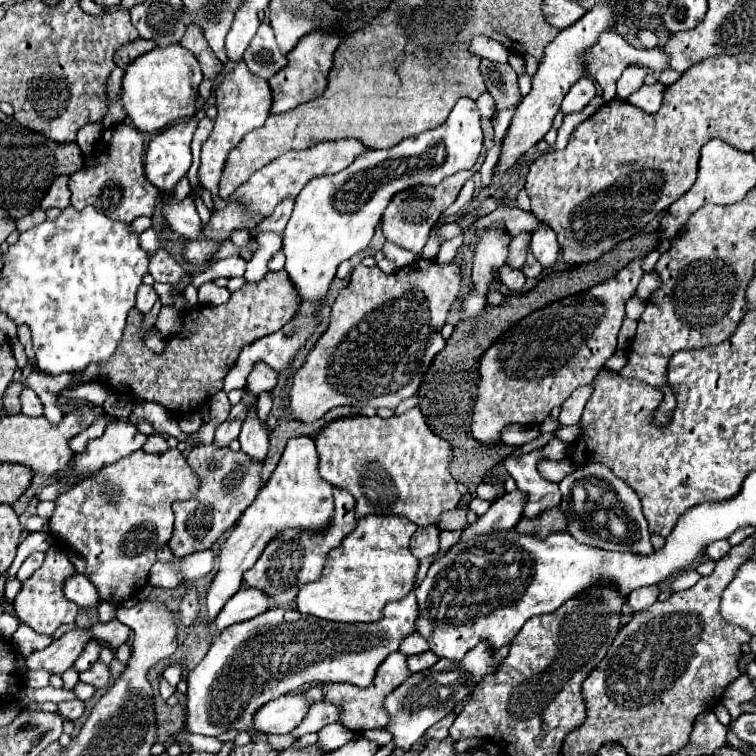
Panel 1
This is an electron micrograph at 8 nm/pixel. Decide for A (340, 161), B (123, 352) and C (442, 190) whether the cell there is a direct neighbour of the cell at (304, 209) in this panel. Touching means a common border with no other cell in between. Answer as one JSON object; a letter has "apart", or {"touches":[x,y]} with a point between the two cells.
{"A":{"touches":[331,174]},"B":{"touches":[293,284]},"C":{"touches":[444,178]}}

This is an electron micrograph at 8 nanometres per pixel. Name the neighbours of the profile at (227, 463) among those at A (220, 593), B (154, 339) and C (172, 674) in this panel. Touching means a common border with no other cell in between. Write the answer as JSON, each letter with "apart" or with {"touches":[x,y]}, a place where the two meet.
{"A":{"touches":[246,508]},"B":"apart","C":"apart"}

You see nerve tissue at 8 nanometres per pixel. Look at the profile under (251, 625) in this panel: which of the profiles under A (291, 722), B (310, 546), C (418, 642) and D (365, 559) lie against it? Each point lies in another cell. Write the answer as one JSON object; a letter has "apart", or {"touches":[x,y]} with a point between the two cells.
{"A":{"touches":[272,700]},"B":{"touches":[281,606]},"C":{"touches":[405,638]},"D":{"touches":[350,622]}}

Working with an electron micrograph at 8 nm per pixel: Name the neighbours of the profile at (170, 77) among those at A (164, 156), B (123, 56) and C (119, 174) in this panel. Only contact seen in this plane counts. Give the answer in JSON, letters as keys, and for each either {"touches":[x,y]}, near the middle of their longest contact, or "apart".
{"A":{"touches":[176,122]},"B":{"touches":[139,56]},"C":{"touches":[135,127]}}

